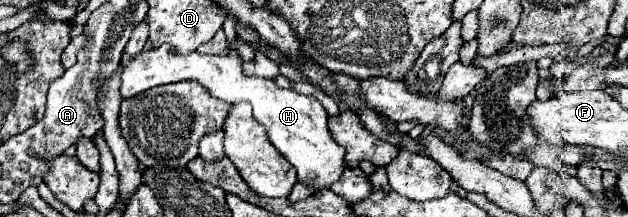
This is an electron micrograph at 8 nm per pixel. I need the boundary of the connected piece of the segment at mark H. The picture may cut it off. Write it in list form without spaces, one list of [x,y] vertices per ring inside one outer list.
[[[226,16],[222,29],[228,35],[230,43],[230,53],[228,55],[200,55],[200,53],[190,53],[190,55],[178,55],[174,53],[168,45],[162,45],[158,49],[142,51],[136,57],[128,61],[122,73],[122,87],[120,93],[124,99],[134,97],[146,89],[152,89],[156,85],[166,85],[166,83],[176,83],[176,81],[186,81],[186,79],[196,79],[200,81],[214,97],[236,103],[236,101],[248,101],[254,109],[254,119],[266,127],[270,143],[296,167],[298,171],[298,181],[304,181],[304,185],[312,185],[312,193],[330,189],[332,183],[340,179],[340,173],[344,173],[346,161],[344,161],[344,147],[340,147],[326,123],[326,109],[322,103],[314,97],[306,97],[296,93],[294,89],[280,89],[272,79],[260,79],[260,77],[246,77],[242,73],[242,59],[238,51],[234,49],[236,41],[236,18]]]

